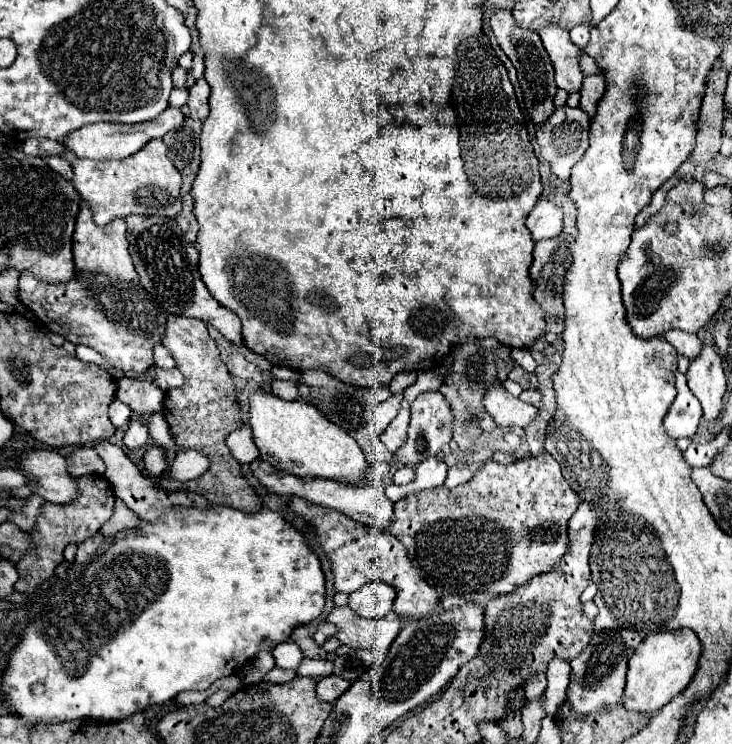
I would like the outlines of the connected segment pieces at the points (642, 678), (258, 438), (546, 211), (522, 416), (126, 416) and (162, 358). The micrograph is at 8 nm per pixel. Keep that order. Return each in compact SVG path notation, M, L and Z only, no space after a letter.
M678 629L678 631L662 631L648 635L628 661L628 681L624 689L624 707L630 711L642 711L642 713L654 713L662 709L668 701L678 697L692 681L698 659L700 659L700 639L690 629Z
M252 391L248 423L262 459L292 475L314 475L342 483L360 483L366 477L366 457L358 443L338 425L328 421L318 407L304 401L286 401L266 391Z
M540 199L526 217L526 227L534 241L558 237L562 233L562 209L548 199Z
M498 381L486 389L482 405L498 427L526 427L536 417L536 409L532 405L512 397Z
M112 399L110 401L110 419L112 419L112 423L120 429L120 427L124 427L128 421L130 421L130 415L132 415L132 411L130 411L130 407L128 405L124 405L120 399Z
M158 343L158 345L154 347L154 363L156 363L156 367L162 367L162 369L172 369L172 367L176 367L174 357L170 355L170 351L168 351L162 343Z

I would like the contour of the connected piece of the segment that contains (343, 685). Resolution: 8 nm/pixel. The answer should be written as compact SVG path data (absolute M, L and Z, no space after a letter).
M336 675L324 677L316 687L318 689L318 699L322 699L326 703L334 703L348 687L350 687L350 681L342 679L342 677L336 677Z

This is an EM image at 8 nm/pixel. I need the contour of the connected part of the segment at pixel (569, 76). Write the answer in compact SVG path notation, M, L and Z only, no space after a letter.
M548 25L542 33L542 43L554 63L556 69L556 85L560 89L564 89L566 93L574 93L580 91L582 87L582 79L584 73L578 65L578 57L580 57L580 49L572 45L568 31L558 29L556 25Z

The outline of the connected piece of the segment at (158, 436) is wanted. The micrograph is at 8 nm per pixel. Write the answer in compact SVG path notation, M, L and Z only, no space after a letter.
M155 413L149 419L149 430L151 437L158 446L163 448L175 448L176 451L188 451L178 448L170 437L170 427L163 415L163 413Z

